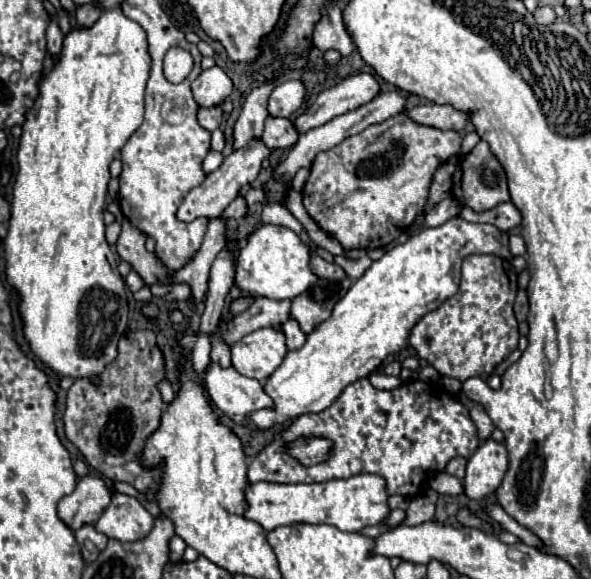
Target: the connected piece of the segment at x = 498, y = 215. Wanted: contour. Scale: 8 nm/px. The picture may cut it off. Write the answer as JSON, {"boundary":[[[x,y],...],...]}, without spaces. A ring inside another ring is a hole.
{"boundary":[[[507,201],[507,203],[499,203],[497,207],[483,211],[483,213],[475,213],[469,207],[461,209],[461,217],[465,221],[475,221],[475,223],[491,223],[501,231],[509,231],[513,227],[517,227],[521,223],[521,213],[517,211],[517,207]]]}

